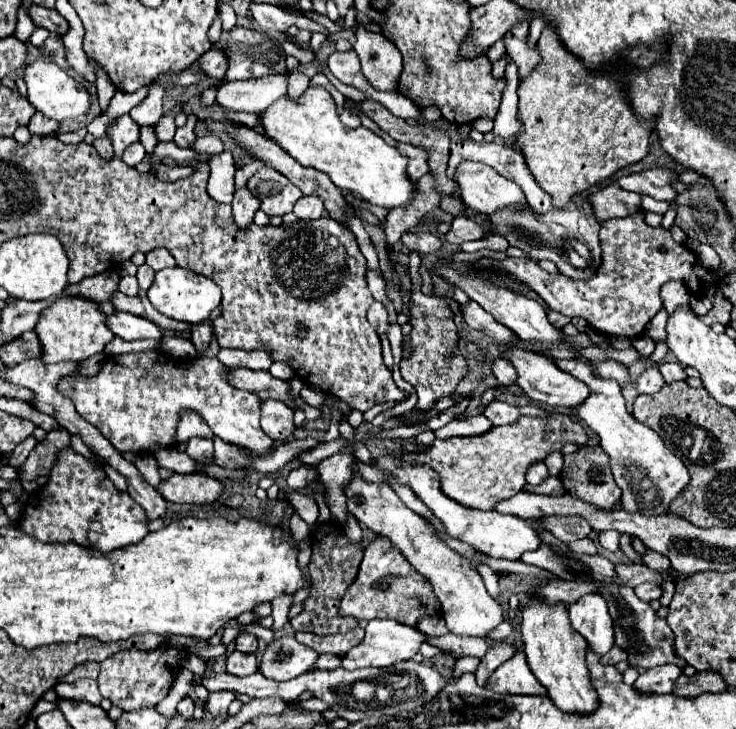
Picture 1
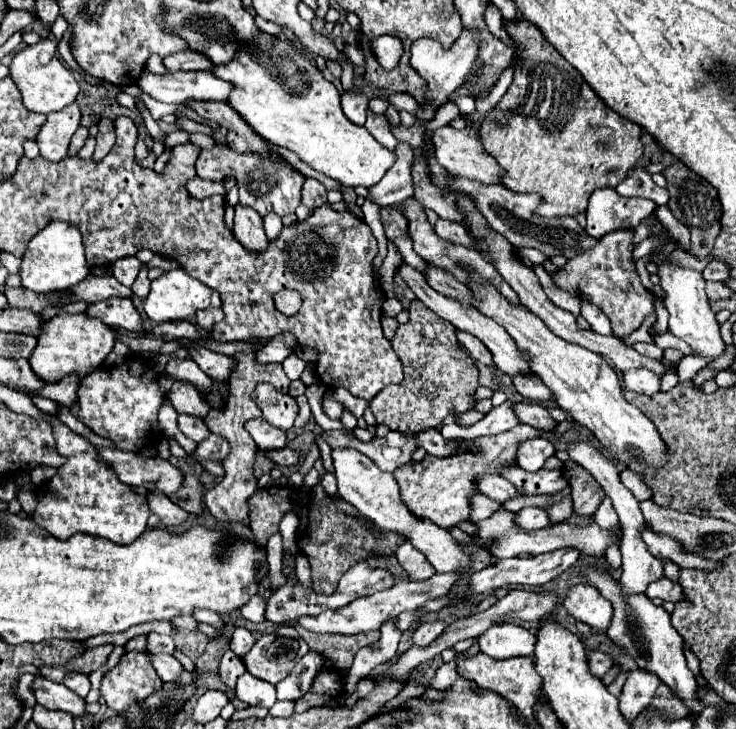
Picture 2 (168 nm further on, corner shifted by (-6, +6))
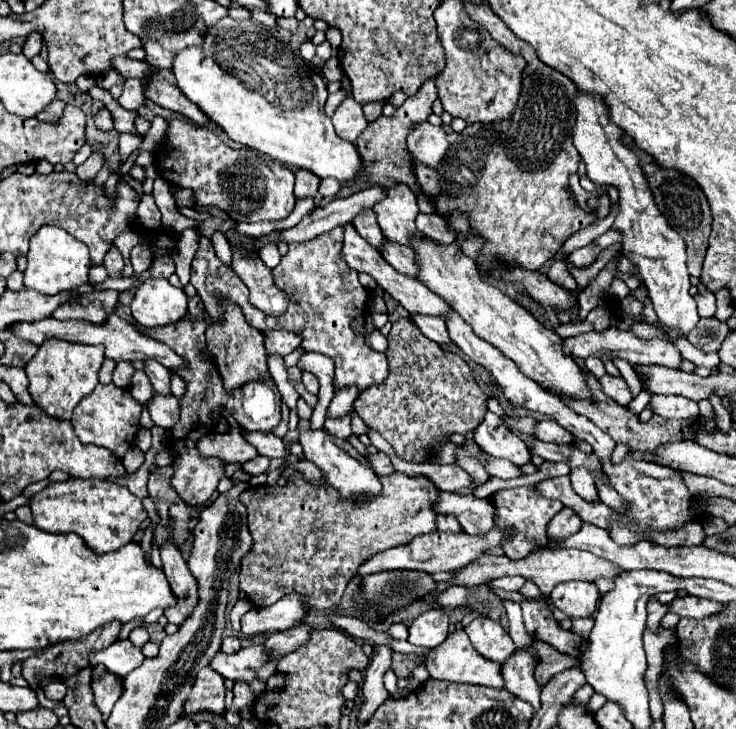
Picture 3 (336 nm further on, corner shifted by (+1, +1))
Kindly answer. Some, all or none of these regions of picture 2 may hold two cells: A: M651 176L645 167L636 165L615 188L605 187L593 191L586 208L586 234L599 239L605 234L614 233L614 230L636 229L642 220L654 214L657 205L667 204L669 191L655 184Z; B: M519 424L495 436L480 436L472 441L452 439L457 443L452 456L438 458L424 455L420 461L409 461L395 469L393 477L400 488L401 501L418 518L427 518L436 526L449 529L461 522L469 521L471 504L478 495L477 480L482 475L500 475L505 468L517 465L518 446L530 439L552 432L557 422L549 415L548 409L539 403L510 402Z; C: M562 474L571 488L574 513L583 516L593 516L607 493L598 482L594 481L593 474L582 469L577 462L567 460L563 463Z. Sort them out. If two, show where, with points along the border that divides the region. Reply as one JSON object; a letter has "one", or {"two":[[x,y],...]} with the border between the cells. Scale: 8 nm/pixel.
{"A":{"two":[[615,188],[621,195],[644,197],[652,199],[657,204]]},"B":{"two":[[520,423],[532,425],[546,431]]},"C":"one"}

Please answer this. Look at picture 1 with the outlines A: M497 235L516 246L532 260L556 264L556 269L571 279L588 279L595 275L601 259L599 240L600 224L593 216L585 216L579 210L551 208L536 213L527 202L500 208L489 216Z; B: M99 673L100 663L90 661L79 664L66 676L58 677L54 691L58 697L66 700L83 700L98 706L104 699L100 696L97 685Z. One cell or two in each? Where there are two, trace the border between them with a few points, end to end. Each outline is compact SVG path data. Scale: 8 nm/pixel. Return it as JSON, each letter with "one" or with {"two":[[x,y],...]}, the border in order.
{"A":"one","B":{"two":[[96,681],[89,677],[80,677],[70,682],[57,682]]}}

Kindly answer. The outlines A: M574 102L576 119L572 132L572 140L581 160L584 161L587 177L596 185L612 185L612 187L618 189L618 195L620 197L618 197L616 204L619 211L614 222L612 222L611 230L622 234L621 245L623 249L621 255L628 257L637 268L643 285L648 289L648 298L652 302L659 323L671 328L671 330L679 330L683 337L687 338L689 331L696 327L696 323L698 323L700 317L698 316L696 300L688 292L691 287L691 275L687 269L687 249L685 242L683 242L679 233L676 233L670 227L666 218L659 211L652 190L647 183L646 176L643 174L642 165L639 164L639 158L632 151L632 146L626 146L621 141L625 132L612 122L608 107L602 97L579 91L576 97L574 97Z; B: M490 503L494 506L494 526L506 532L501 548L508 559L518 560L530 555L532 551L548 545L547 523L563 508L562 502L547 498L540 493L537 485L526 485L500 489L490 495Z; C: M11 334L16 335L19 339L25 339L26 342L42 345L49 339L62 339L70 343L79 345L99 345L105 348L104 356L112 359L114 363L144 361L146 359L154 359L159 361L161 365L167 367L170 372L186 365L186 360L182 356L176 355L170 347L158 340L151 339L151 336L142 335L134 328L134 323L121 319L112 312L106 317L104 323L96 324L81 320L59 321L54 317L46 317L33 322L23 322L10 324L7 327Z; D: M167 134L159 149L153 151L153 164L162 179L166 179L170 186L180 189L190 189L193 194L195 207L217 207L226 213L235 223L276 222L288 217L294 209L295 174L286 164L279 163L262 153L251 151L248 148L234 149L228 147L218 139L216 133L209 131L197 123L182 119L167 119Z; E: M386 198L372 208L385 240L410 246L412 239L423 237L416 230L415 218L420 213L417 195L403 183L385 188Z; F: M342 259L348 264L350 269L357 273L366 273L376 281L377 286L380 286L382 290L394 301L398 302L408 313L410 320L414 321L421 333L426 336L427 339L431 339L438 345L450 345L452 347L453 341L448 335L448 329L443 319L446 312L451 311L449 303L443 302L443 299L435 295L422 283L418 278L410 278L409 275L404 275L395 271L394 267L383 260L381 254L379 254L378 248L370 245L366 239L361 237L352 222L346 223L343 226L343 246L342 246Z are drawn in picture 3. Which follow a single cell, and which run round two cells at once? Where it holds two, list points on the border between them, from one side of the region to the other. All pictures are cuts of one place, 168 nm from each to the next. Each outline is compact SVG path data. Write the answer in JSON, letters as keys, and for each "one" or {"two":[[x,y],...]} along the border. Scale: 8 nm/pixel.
{"A":"one","B":"one","C":"one","D":"one","E":"one","F":{"two":[[411,314],[435,314],[442,317]]}}

